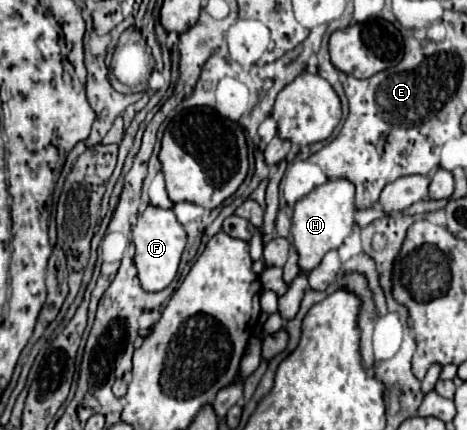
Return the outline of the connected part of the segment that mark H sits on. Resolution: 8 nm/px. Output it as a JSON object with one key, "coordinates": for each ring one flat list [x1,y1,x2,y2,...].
{"coordinates":[[346,178,328,180,326,184,314,188,310,194,306,194,302,200,294,206,292,216,292,242,300,254,300,268,310,272,320,264,326,252,338,248,344,238,352,232,354,226,354,184]]}

